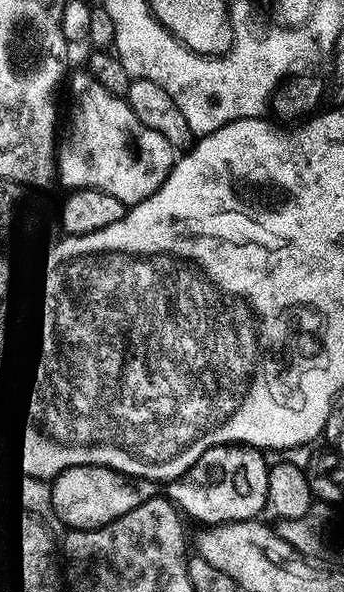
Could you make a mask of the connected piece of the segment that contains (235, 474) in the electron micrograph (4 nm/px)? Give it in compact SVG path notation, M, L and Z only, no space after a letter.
M231 447L220 457L223 458L219 461L219 470L205 485L210 515L220 517L218 520L223 523L256 520L273 497L273 465L271 469L268 454L254 447Z

